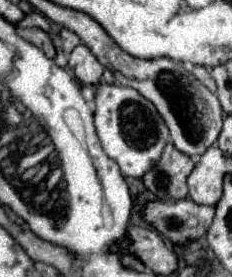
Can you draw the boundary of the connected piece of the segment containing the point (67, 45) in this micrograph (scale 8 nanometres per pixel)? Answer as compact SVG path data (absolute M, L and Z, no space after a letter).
M61 29L59 35L61 35L61 49L65 53L71 53L81 43L81 39L73 31L69 31L69 29Z

